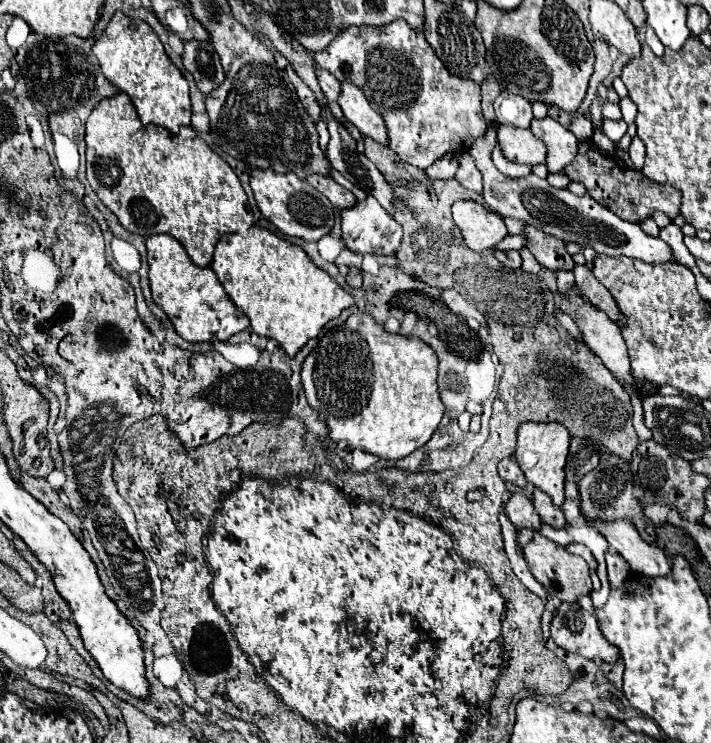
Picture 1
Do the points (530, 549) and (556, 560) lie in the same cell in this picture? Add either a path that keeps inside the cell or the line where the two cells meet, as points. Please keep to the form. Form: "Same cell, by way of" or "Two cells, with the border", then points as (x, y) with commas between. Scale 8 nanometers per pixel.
Same cell, by way of (546, 560)

